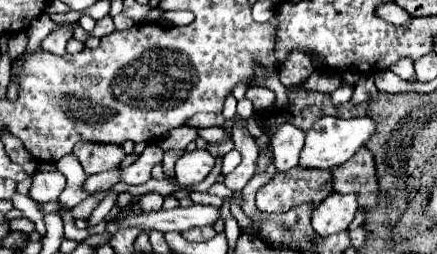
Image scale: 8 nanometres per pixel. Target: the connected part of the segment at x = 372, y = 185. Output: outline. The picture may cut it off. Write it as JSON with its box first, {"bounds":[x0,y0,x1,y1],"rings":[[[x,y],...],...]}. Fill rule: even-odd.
{"bounds":[332,148,378,208],"rings":[[[362,148],[354,158],[344,162],[342,166],[336,166],[332,170],[334,174],[334,192],[340,194],[356,194],[362,208],[372,208],[378,204],[378,182],[374,172],[374,158],[372,152]]]}

